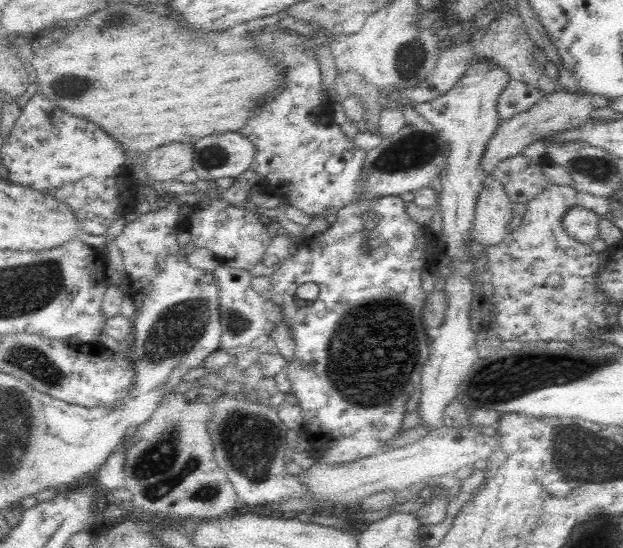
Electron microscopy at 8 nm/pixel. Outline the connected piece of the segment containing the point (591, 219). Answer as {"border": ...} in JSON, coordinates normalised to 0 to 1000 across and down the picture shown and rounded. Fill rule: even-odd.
{"border":[[[918,378],[904,394],[904,414],[913,432],[933,442],[933,445],[949,447],[953,436],[961,434],[961,405],[965,394],[945,381]]]}

